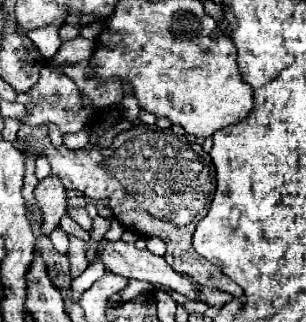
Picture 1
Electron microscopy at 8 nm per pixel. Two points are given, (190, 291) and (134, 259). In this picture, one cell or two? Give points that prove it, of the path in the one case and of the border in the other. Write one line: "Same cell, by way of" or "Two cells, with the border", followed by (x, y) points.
Same cell, by way of (161, 276)

